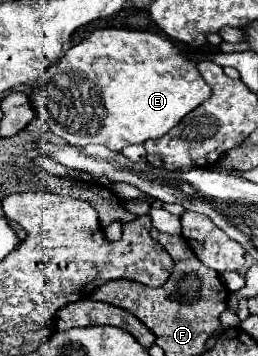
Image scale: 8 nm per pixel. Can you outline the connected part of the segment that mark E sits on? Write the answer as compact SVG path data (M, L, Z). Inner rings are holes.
M114 27L95 29L88 39L68 49L52 69L40 75L30 91L36 117L40 117L54 135L72 145L102 143L112 151L162 137L206 97L210 97L210 87L202 81L196 63L182 57L182 51L169 37L160 32Z

